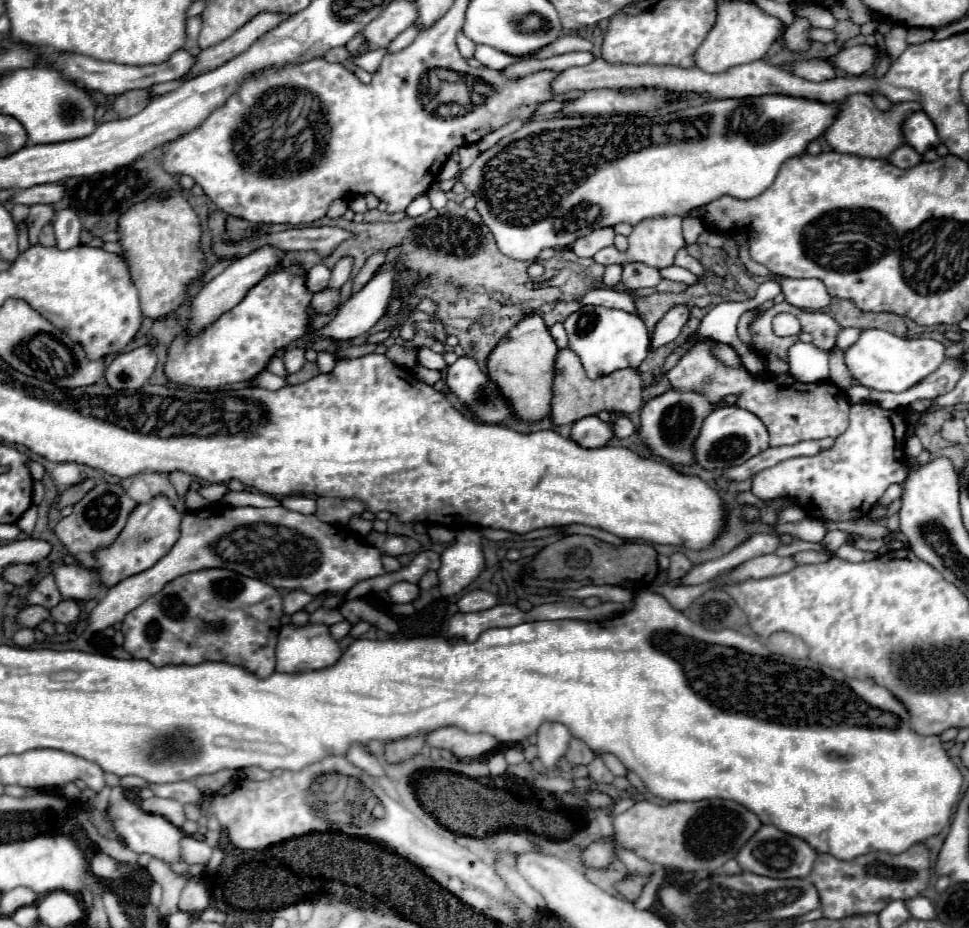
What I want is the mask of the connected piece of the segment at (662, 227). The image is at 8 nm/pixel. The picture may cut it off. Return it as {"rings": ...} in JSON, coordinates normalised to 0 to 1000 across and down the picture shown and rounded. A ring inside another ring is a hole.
{"rings":[[[678,233],[678,235],[668,235],[659,241],[655,241],[653,250],[649,252],[649,267],[647,269],[637,269],[635,265],[626,265],[622,269],[618,269],[612,278],[618,284],[651,284],[651,282],[664,282],[670,284],[674,289],[688,289],[695,287],[697,274],[699,269],[707,267],[707,259],[705,259],[705,248],[703,248],[705,235],[703,233]]]}

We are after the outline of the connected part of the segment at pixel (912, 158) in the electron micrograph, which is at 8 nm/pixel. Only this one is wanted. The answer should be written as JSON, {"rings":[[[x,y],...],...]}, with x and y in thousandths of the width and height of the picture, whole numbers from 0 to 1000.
{"rings":[[[930,157],[930,159],[926,159],[922,166],[920,166],[920,177],[924,177],[924,179],[928,179],[928,181],[942,181],[942,179],[946,179],[946,177],[950,177],[950,166],[944,162],[944,159],[940,159],[940,157]]]}

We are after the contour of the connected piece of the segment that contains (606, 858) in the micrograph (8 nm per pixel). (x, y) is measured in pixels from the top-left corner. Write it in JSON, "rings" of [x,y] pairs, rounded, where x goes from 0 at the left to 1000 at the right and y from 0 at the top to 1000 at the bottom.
{"rings":[[[620,903],[618,907],[608,909],[608,912],[602,916],[600,925],[602,925],[602,929],[604,929],[606,933],[610,933],[610,935],[626,933],[626,931],[635,925],[635,920],[633,920],[633,909],[631,909],[628,905]]]}

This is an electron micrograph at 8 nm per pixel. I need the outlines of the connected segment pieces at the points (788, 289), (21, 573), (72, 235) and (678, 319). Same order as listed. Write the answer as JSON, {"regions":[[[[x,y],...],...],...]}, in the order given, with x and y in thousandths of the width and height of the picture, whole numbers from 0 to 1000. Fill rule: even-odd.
{"regions":[[[[802,300],[802,304],[806,306],[806,313],[810,317],[810,323],[822,332],[829,334],[849,334],[858,328],[858,319],[851,310],[849,304],[845,304],[843,300],[827,300],[827,302],[818,302],[818,300]]],[[[9,610],[3,619],[3,625],[15,629],[15,631],[26,631],[26,629],[32,629],[34,623],[38,621],[40,612],[38,610]]],[[[63,224],[57,228],[55,235],[55,246],[57,246],[57,256],[59,256],[59,267],[69,269],[82,263],[82,252],[84,252],[84,237],[73,224]]],[[[707,328],[695,330],[678,349],[678,356],[676,356],[674,366],[672,366],[672,375],[680,375],[680,373],[695,369],[703,360],[703,353],[709,349],[711,341],[713,341],[711,330],[707,330]]]]}

